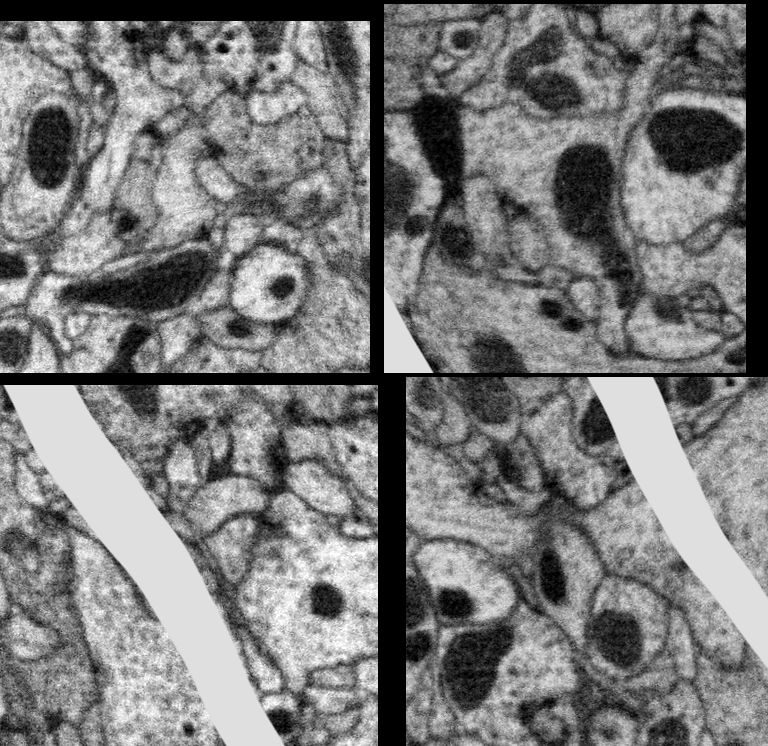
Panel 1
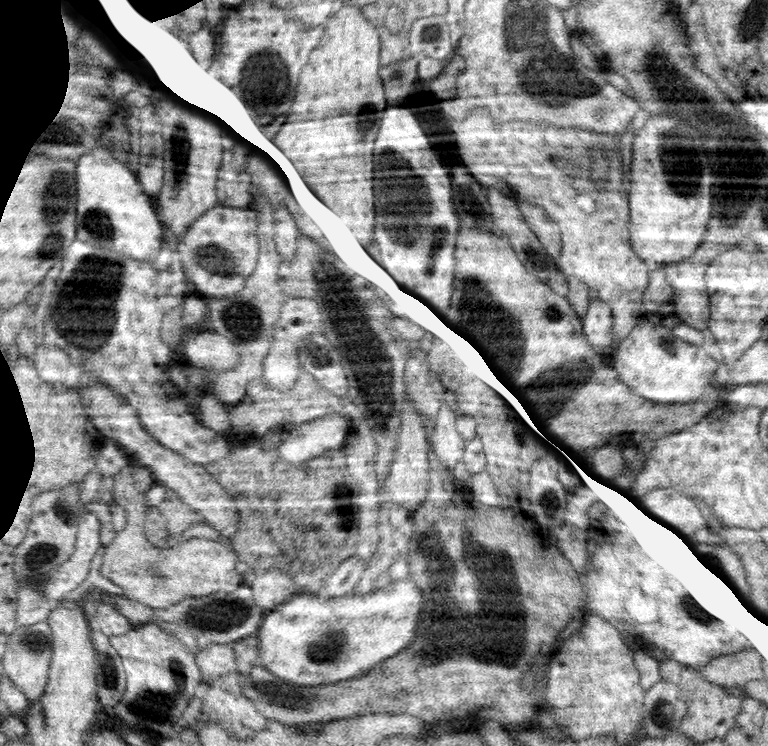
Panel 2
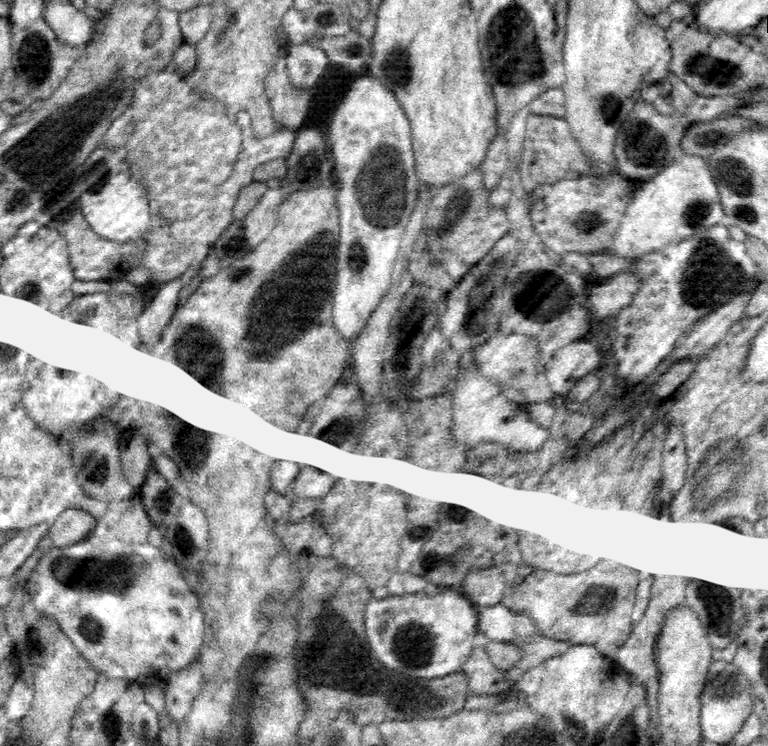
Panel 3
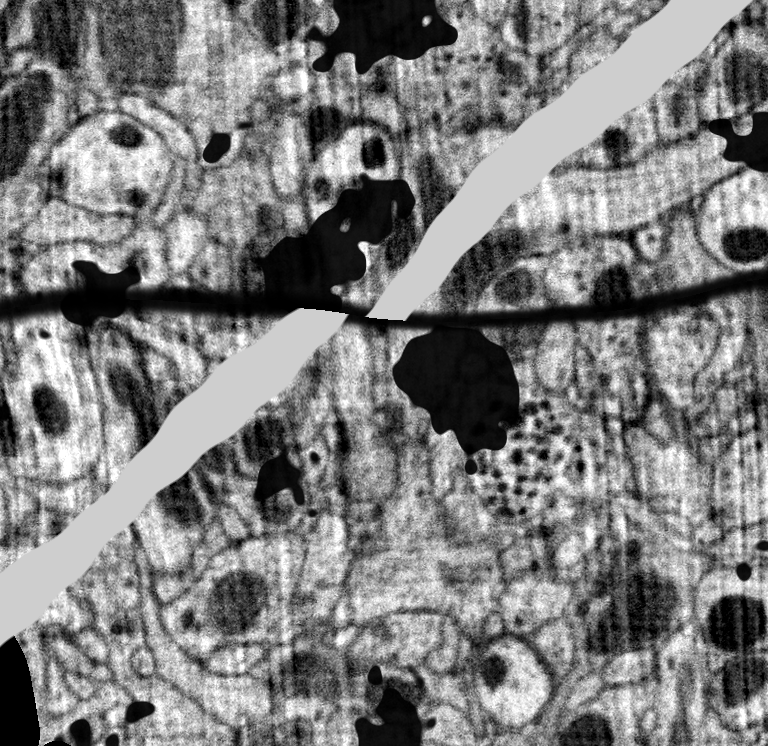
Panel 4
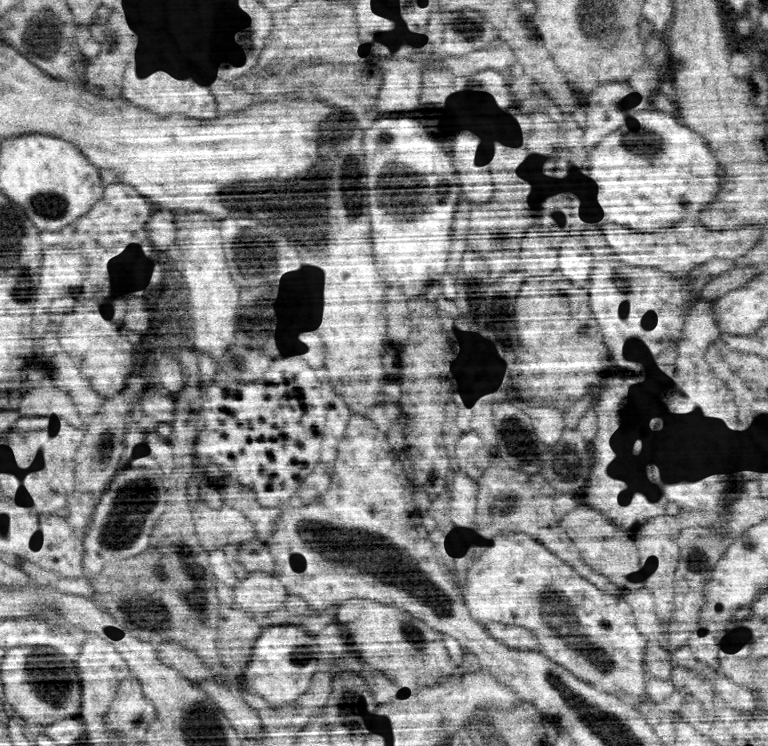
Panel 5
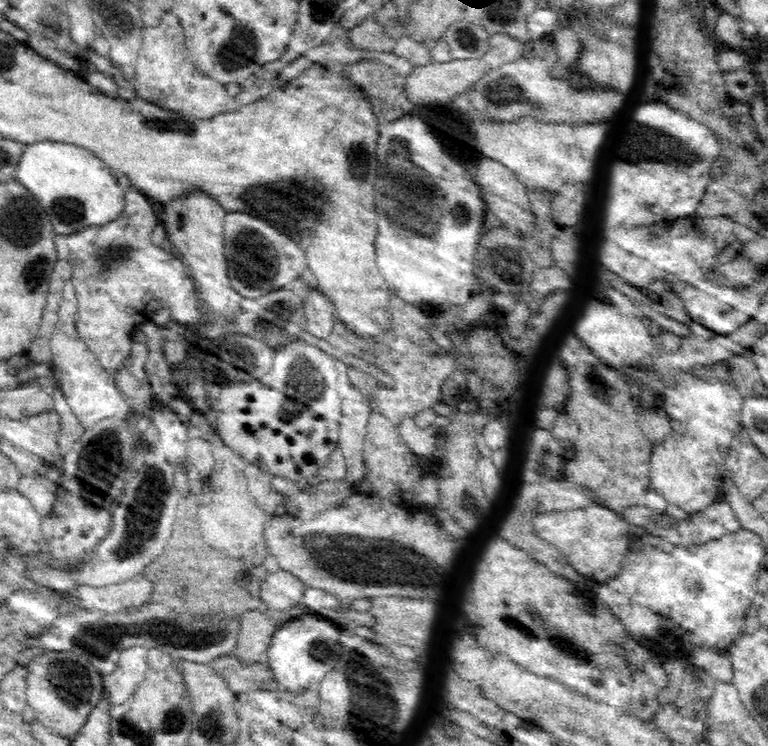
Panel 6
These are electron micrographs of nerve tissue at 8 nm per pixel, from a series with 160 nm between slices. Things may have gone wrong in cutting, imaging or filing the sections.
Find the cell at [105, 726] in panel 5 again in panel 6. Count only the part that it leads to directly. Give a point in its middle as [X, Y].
[118, 686]

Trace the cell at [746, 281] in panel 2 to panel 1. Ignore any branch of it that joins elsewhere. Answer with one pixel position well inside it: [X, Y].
[737, 266]

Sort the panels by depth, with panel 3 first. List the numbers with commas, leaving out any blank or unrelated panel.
3, 2, 1, 6, 5, 4

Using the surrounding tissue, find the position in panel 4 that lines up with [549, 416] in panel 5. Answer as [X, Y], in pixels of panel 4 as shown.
[200, 373]

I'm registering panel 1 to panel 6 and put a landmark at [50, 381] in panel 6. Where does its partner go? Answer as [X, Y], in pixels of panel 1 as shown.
[11, 34]

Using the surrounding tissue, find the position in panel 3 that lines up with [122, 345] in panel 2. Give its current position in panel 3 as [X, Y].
[681, 302]

